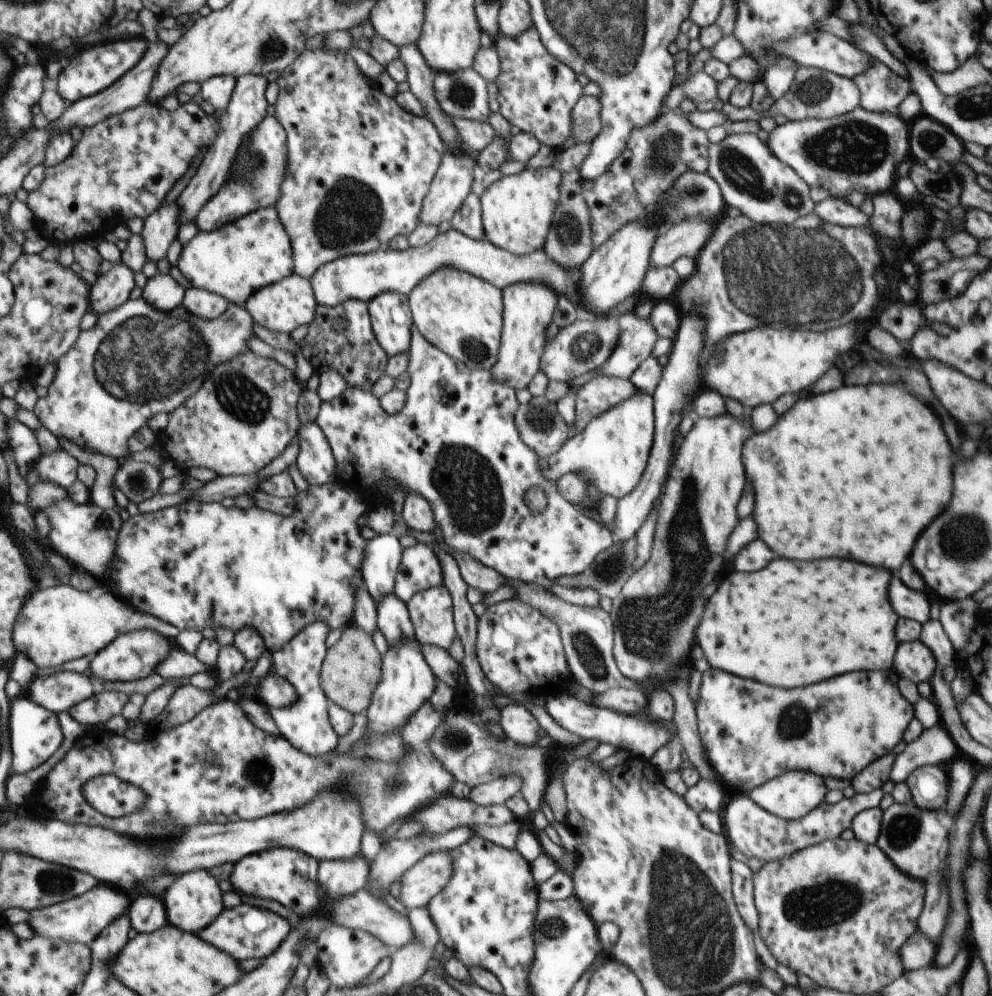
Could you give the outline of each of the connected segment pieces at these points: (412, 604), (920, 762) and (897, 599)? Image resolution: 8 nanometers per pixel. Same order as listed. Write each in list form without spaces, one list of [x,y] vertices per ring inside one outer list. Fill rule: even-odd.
[[[445,586],[421,590],[407,604],[417,641],[448,651],[457,636],[453,598]]]
[[[932,726],[924,729],[924,732],[914,742],[909,742],[904,752],[897,754],[890,770],[890,780],[895,783],[906,782],[908,776],[918,766],[932,766],[940,762],[948,762],[956,754],[956,744],[950,738],[948,730],[944,726]]]
[[[894,578],[894,606],[898,608],[897,614],[906,619],[914,619],[923,624],[930,620],[930,602],[927,600],[923,592],[914,592],[909,586],[900,582],[898,578]]]

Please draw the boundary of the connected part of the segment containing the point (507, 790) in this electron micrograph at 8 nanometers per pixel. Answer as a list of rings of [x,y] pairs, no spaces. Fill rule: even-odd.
[[[501,776],[494,782],[481,784],[471,789],[468,798],[478,803],[478,806],[494,806],[505,804],[509,798],[522,792],[524,782],[520,776]]]

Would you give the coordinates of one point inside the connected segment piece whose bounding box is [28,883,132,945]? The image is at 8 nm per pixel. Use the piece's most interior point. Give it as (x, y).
(82, 920)

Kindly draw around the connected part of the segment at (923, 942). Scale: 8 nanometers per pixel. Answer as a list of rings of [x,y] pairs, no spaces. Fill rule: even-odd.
[[[917,930],[901,948],[905,971],[914,971],[934,964],[937,956],[937,940],[930,940]]]

